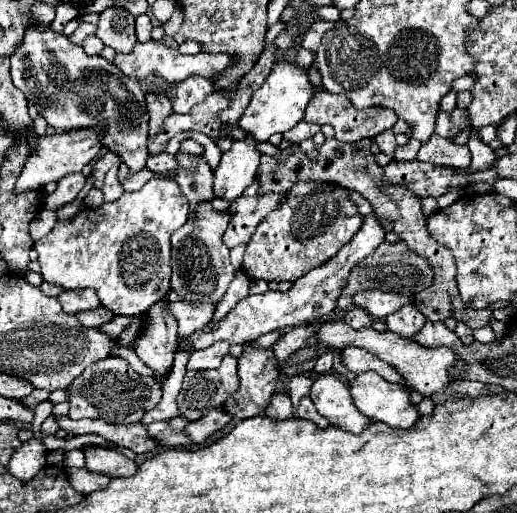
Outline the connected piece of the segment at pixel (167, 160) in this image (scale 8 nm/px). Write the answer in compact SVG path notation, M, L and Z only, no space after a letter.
M156 154L148 158L148 170L156 172L156 174L166 174L170 170L176 168L176 158L172 154Z

